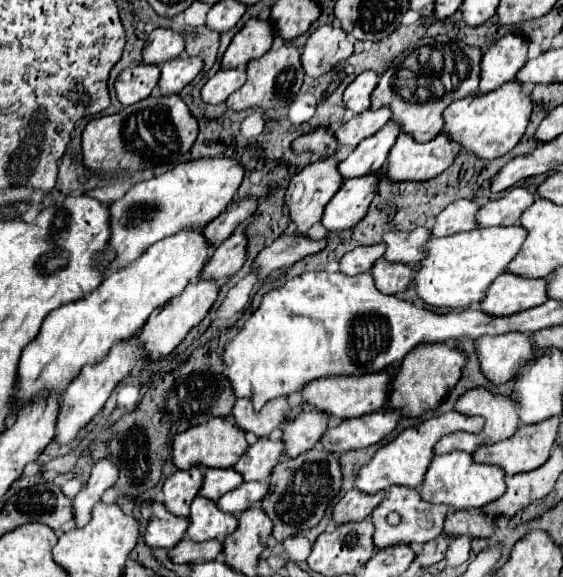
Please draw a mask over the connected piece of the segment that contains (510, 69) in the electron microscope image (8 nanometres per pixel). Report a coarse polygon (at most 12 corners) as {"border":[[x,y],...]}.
{"border":[[522,34],[496,40],[482,58],[480,92],[516,78],[528,60]]}

